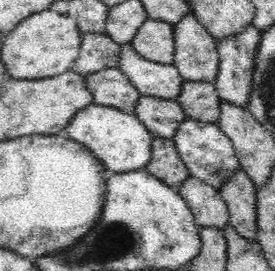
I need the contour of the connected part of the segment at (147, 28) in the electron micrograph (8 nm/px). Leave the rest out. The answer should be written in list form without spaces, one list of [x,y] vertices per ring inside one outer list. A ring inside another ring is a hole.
[[[148,18],[132,38],[131,45],[135,52],[146,60],[173,64],[174,26]]]

